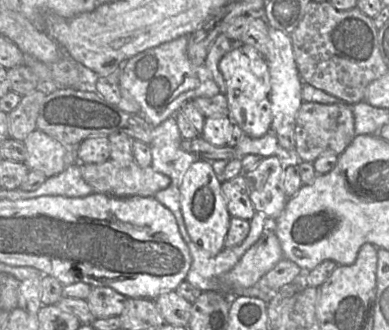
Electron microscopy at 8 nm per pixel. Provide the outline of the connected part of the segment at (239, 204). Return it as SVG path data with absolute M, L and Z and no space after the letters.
M243 174L221 183L221 191L225 198L231 217L250 220L256 209L249 197L249 188Z

